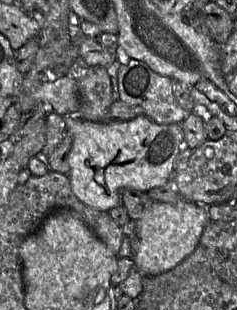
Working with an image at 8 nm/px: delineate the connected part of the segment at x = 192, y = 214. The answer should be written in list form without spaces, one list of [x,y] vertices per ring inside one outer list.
[[[183,199],[175,204],[153,201],[144,209],[135,222],[135,235],[131,240],[134,266],[142,275],[166,272],[195,250],[205,226],[210,221],[207,206],[209,205]]]

